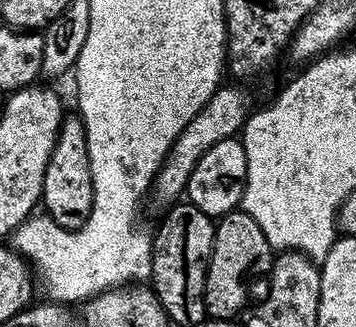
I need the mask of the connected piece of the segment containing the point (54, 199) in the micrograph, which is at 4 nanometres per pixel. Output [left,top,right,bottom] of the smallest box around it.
[42,115,93,229]

